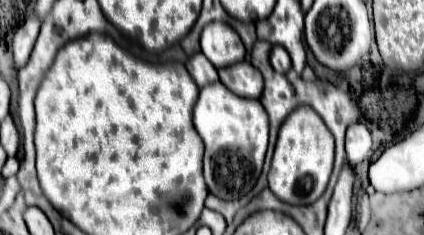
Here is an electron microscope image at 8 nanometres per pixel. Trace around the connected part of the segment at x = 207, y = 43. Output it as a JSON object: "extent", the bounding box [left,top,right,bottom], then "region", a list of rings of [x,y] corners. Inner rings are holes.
{"extent":[201,22,245,68],"region":[[[213,22],[203,28],[201,52],[213,62],[215,68],[225,68],[245,58],[245,46],[239,34],[225,22]]]}

